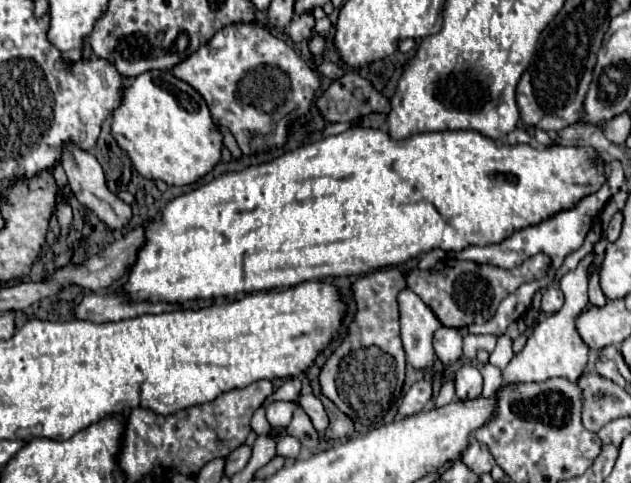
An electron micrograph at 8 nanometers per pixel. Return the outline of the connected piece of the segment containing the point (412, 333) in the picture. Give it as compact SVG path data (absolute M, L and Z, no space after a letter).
M408 287L398 293L398 305L400 305L402 343L408 355L408 363L416 369L432 367L436 359L432 335L442 323L432 313L432 309Z

